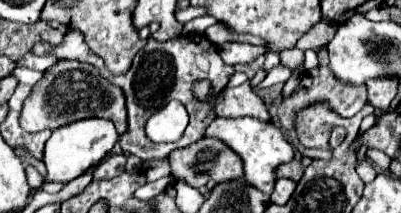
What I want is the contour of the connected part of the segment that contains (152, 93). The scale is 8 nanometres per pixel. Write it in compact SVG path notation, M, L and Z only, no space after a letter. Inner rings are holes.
M68 28L68 32L64 34L62 44L58 44L56 48L52 48L50 44L36 44L34 46L34 54L42 56L42 54L50 54L50 52L60 56L60 58L80 60L80 62L88 62L88 64L96 66L103 78L108 78L112 84L116 84L124 90L126 106L128 106L128 132L124 136L120 136L120 146L122 146L124 154L134 154L142 162L150 162L154 158L164 158L172 152L172 148L178 148L174 144L152 144L152 142L146 140L146 132L144 132L146 120L156 110L160 110L164 104L168 104L168 100L178 100L180 104L184 104L188 114L190 114L190 124L188 124L188 128L182 136L182 146L194 144L204 134L206 118L214 116L214 108L210 108L210 104L202 104L202 100L198 100L194 96L194 90L192 90L194 80L212 80L214 82L214 92L222 92L226 88L230 76L234 74L234 66L224 64L224 60L218 54L218 46L212 44L204 34L176 36L176 38L166 40L166 42L158 42L154 38L148 38L146 46L134 56L134 62L132 62L130 70L122 76L112 76L110 71L104 68L102 58L96 56L88 48L88 44L84 42L84 36L78 30ZM154 150L156 150L156 154L154 154Z

